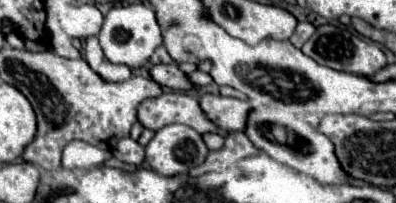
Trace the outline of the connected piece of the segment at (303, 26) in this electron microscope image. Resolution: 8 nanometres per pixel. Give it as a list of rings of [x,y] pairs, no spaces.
[[[298,23],[294,35],[290,37],[290,43],[294,43],[294,47],[302,47],[306,43],[306,39],[310,39],[310,35],[314,31],[316,31],[314,25],[310,25],[310,23]]]

